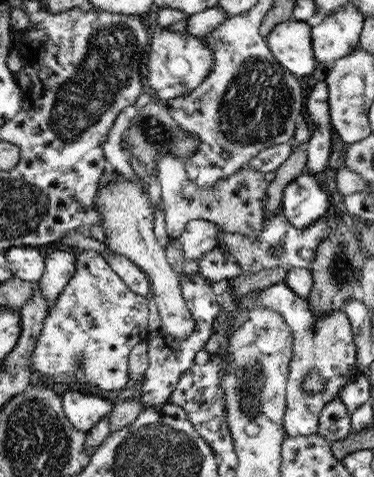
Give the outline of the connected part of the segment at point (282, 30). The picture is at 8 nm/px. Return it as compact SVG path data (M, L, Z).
M289 20L277 24L265 39L273 56L293 76L309 77L317 68L312 46L312 27L308 23Z

